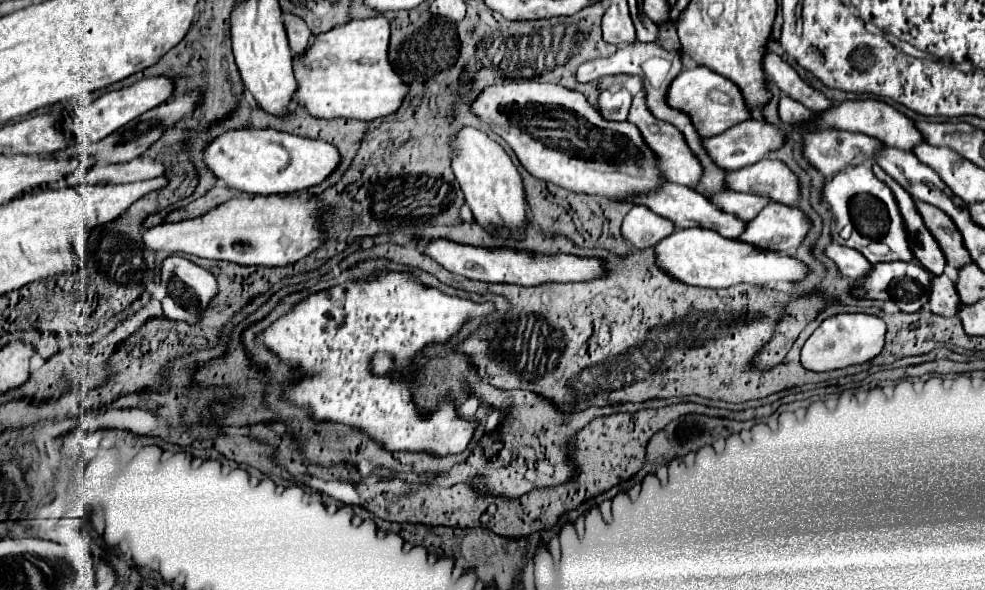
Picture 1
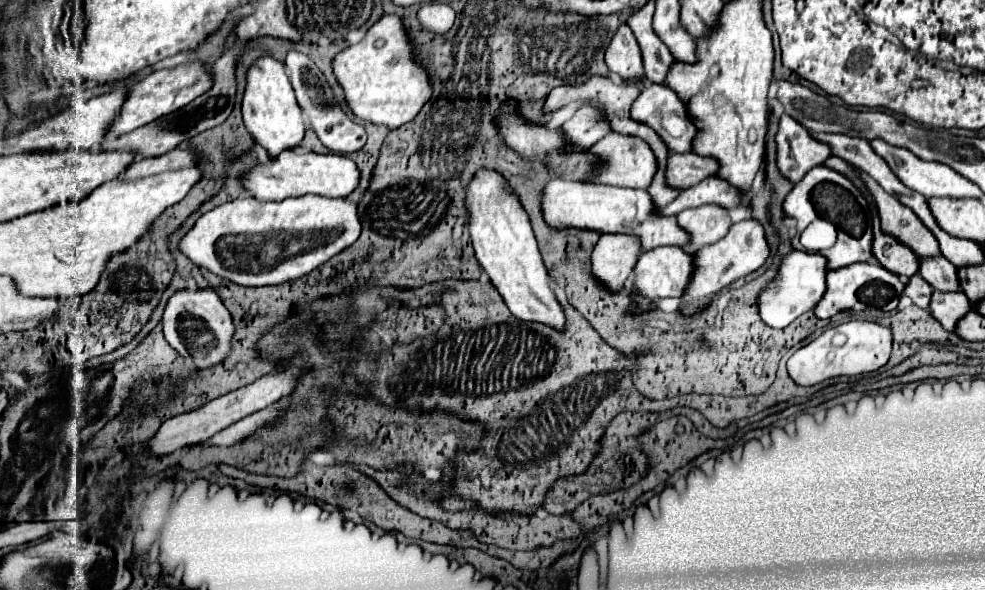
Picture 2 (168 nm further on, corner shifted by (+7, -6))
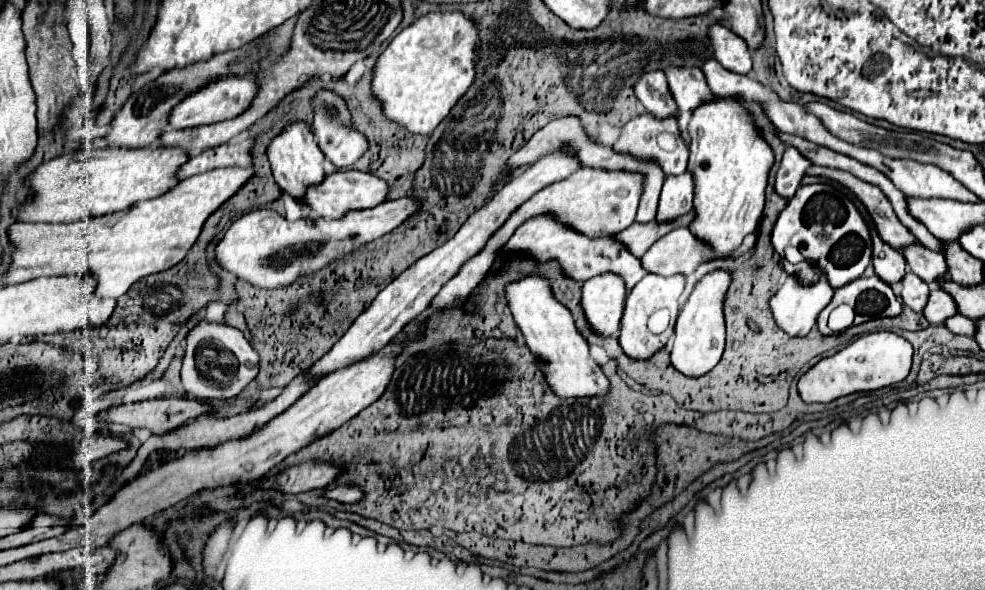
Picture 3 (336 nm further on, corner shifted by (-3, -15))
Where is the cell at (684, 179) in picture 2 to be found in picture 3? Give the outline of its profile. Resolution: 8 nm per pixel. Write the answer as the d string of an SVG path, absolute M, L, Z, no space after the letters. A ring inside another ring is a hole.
M688 172L680 176L668 176L658 204L656 222L670 222L678 216L684 216L692 210L692 196L694 196L694 182Z

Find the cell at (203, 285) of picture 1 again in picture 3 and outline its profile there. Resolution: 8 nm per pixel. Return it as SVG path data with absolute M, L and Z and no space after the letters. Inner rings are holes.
M206 324L186 336L186 356L182 362L182 384L192 398L232 400L258 376L258 354L238 328L228 324Z

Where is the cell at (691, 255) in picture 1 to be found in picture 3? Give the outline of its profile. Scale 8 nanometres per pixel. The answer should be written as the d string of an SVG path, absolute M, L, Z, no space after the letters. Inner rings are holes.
M646 274L634 290L628 294L624 304L624 316L620 326L620 346L634 360L650 360L652 354L664 348L674 332L674 322L678 316L678 298L684 292L684 276L656 276Z

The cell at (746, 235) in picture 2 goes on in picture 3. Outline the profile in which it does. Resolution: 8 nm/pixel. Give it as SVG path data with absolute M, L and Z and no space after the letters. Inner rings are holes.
M714 270L714 272L708 272L706 276L702 276L678 320L676 320L676 334L674 334L674 348L672 348L672 364L678 372L682 372L684 376L692 376L692 378L698 378L698 376L704 376L706 372L710 372L722 358L722 352L724 352L724 314L722 314L722 302L724 302L724 296L726 296L726 290L730 286L730 280L732 276L726 272L726 270Z

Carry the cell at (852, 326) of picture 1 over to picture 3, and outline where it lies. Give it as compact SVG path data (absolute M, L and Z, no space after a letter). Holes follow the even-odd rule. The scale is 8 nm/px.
M872 332L860 336L840 352L830 358L820 360L814 368L810 368L798 380L798 392L804 402L820 402L828 404L842 396L854 392L870 392L880 390L884 386L902 382L912 368L912 344L894 332Z

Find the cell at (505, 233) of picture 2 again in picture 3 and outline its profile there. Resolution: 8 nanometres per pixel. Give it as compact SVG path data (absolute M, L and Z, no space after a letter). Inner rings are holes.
M530 276L506 286L506 298L512 316L526 340L526 346L534 352L538 362L544 364L540 366L544 378L558 398L604 398L610 392L610 382L604 376L602 368L590 356L588 342L578 334L570 310L554 300L544 278Z

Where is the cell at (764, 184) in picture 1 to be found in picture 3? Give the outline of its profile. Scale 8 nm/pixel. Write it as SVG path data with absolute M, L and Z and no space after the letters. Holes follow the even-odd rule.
M694 212L680 216L672 222L666 224L658 224L658 222L648 222L648 224L638 224L634 222L632 226L628 226L624 232L620 232L620 236L616 236L616 240L620 240L628 252L632 252L636 258L642 258L644 252L648 252L648 248L660 238L664 236L668 230L678 228L678 226L688 226L694 218Z

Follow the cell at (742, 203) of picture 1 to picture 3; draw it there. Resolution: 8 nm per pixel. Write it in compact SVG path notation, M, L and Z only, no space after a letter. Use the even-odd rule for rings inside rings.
M684 226L662 236L642 258L644 270L660 276L690 276L698 264L712 260L712 250Z

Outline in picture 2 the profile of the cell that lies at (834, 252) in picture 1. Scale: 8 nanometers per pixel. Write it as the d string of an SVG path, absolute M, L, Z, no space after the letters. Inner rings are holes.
M792 251L782 261L778 279L772 281L770 287L766 287L766 291L760 293L758 305L760 305L760 317L764 319L764 323L768 323L770 327L782 329L802 313L812 311L818 305L818 299L822 299L822 295L826 293L826 275L828 275L826 257L810 251Z

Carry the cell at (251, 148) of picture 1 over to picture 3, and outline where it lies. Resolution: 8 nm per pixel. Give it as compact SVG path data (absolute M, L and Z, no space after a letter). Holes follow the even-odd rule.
M338 170L318 186L308 188L306 192L306 206L310 210L312 218L324 218L324 220L336 220L340 216L346 216L350 210L366 210L382 204L388 194L386 180L358 170Z

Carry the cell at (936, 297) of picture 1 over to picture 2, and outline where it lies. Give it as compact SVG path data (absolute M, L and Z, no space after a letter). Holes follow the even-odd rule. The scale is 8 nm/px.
M914 275L914 277L910 277L910 281L906 283L906 289L904 289L904 293L918 305L918 307L922 307L922 309L928 309L930 307L930 295L932 295L932 287L930 287L930 283L926 283L920 275Z

